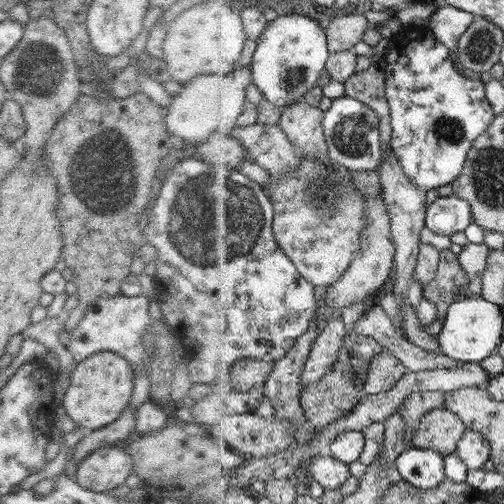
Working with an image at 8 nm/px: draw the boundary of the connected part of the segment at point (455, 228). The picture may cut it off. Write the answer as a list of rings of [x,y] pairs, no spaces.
[[[455,195],[439,197],[429,206],[427,226],[442,236],[464,232],[474,221],[471,207],[468,201]]]

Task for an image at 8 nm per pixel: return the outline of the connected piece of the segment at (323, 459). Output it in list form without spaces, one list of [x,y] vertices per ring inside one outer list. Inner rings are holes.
[[[329,453],[320,454],[312,462],[312,476],[327,490],[340,490],[352,478],[351,465]]]

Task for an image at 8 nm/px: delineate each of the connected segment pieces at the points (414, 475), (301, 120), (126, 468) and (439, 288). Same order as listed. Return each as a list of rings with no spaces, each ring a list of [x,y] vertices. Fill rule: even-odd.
[[[418,446],[408,447],[396,460],[402,478],[418,488],[438,488],[449,476],[446,470],[446,457],[432,449]]]
[[[302,100],[298,104],[284,108],[281,127],[288,133],[290,140],[298,147],[302,156],[318,158],[332,168],[335,163],[331,157],[329,144],[324,128],[326,112],[319,107],[311,106]]]
[[[102,446],[77,464],[74,479],[82,488],[104,493],[125,484],[132,472],[133,464],[127,449]]]
[[[444,249],[437,276],[424,289],[424,295],[439,307],[439,319],[447,321],[449,309],[460,299],[458,290],[464,290],[471,282],[460,261],[460,255]]]

